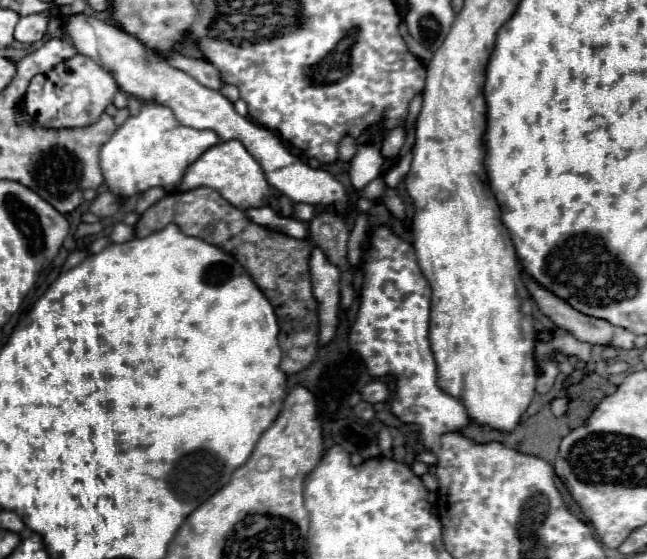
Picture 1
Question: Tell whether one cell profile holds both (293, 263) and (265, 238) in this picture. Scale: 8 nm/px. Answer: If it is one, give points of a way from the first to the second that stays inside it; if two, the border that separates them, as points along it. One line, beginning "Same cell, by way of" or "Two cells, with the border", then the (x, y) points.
Same cell, by way of (284, 247)

